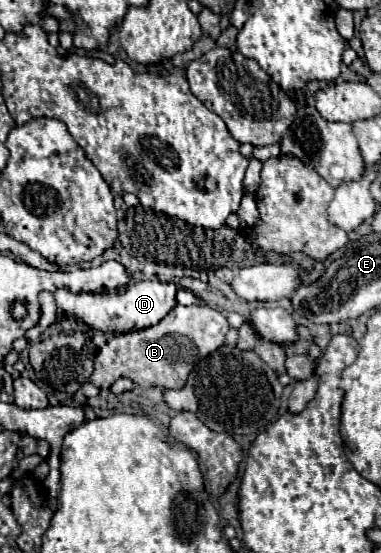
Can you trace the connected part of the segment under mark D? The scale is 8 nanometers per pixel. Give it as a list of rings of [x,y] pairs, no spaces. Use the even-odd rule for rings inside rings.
[[[138,281],[138,283],[130,285],[128,291],[118,293],[118,295],[90,295],[90,293],[72,295],[66,289],[58,289],[54,293],[54,299],[58,305],[58,315],[62,315],[62,313],[74,315],[92,329],[114,329],[118,333],[156,325],[176,305],[174,297],[176,297],[176,285],[160,283],[160,281]]]

